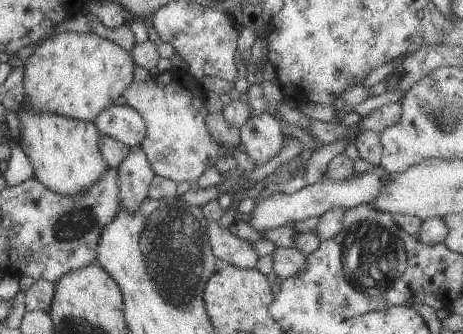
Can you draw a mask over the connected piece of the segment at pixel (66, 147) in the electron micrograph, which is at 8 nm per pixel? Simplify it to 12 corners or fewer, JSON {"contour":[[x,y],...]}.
{"contour":[[34,113],[20,147],[48,189],[82,195],[110,168],[95,122]]}

